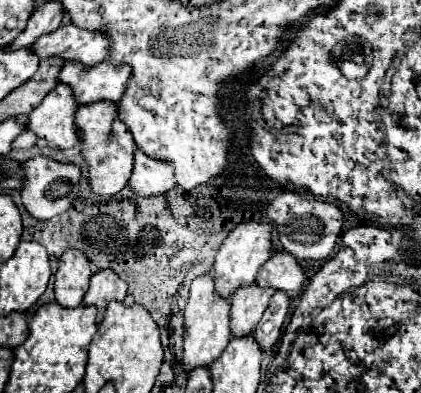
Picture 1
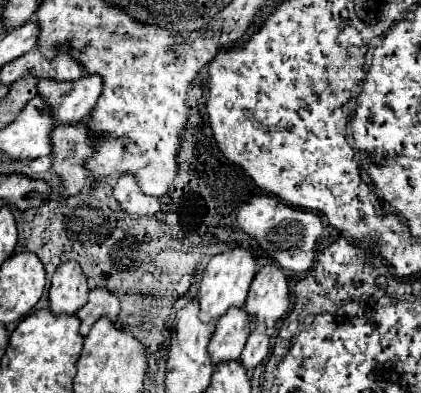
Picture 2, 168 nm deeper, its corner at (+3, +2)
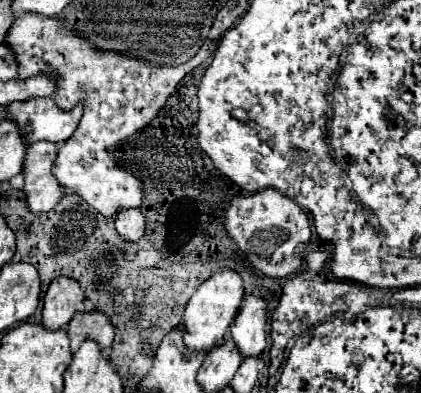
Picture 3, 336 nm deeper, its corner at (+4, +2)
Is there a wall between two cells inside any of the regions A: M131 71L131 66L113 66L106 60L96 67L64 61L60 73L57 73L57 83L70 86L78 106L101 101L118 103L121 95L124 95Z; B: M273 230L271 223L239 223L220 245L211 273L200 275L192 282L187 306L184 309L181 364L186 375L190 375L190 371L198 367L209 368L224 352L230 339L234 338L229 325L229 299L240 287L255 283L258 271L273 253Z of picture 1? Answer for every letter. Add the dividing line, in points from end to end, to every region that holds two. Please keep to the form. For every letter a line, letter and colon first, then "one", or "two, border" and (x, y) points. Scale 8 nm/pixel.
A: one
B: two, border (211, 273), (214, 291), (228, 299)

